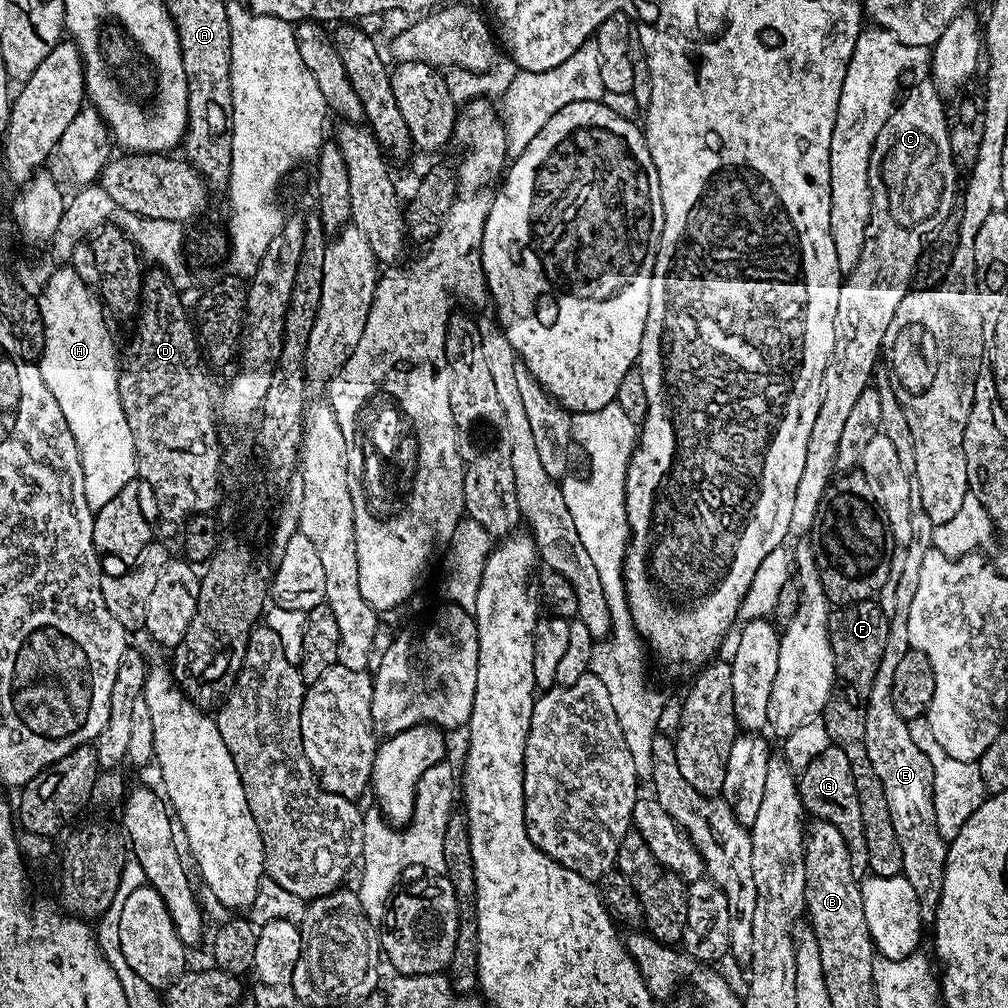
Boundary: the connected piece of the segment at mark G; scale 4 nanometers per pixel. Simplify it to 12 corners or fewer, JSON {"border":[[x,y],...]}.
{"border":[[829,746],[799,773],[805,813],[830,822],[852,875],[868,851],[850,758]]}

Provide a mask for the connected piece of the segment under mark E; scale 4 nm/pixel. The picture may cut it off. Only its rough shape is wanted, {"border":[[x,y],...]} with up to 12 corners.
{"border":[[866,728],[902,846],[902,875],[935,921],[948,844],[932,767],[910,730]]}

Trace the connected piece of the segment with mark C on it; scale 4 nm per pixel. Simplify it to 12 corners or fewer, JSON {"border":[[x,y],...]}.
{"border":[[903,93],[872,147],[872,212],[790,533],[817,523],[912,271],[958,204],[946,104]]}

